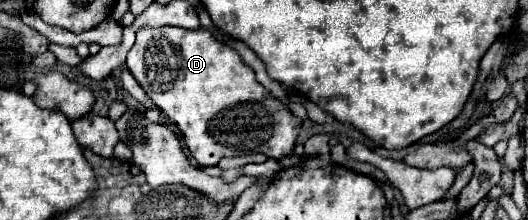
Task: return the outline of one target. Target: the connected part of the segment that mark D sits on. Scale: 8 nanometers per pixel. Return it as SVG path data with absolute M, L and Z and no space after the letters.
M175 26L141 28L137 40L127 54L127 68L153 100L153 104L179 126L191 156L199 166L217 166L223 156L265 154L269 158L285 158L293 154L295 138L301 130L301 118L291 114L277 98L273 98L257 80L255 72L227 44L219 42L209 30L185 30Z

